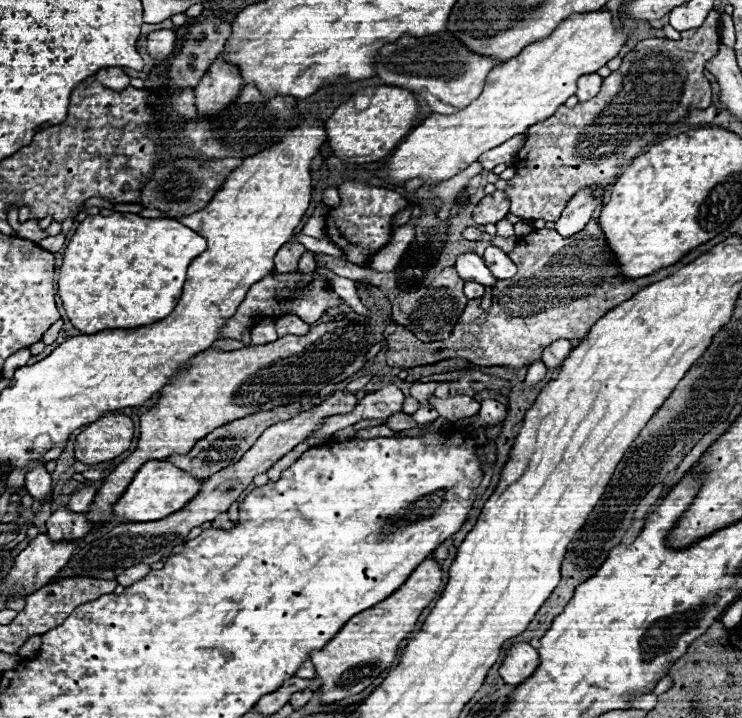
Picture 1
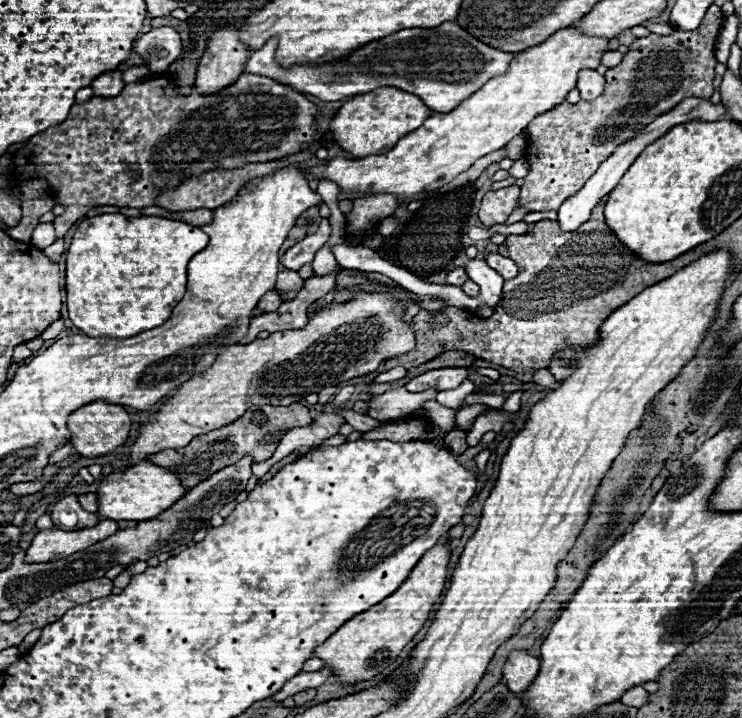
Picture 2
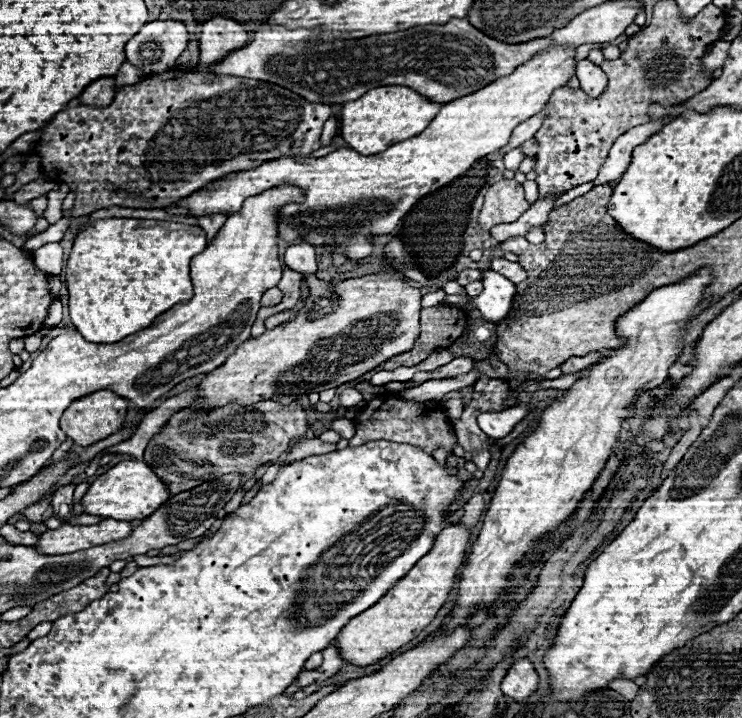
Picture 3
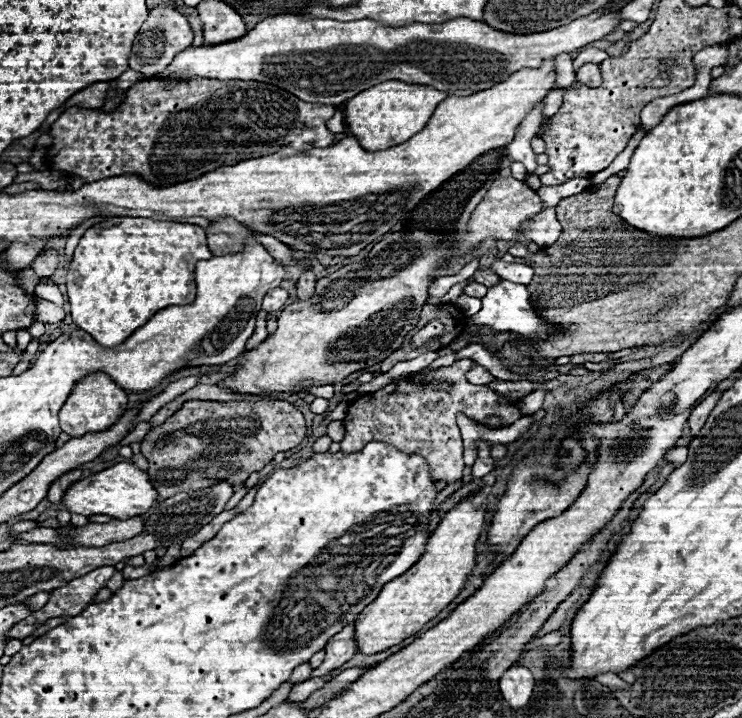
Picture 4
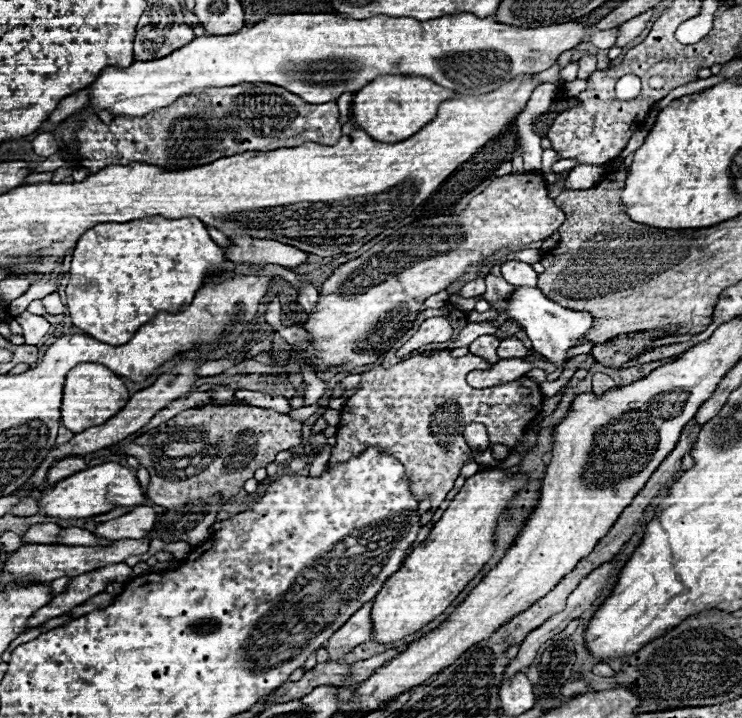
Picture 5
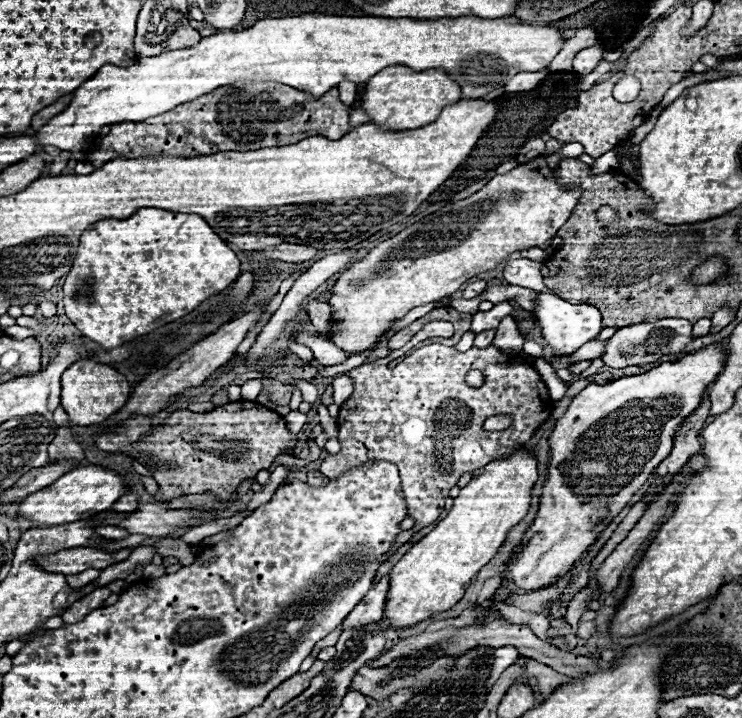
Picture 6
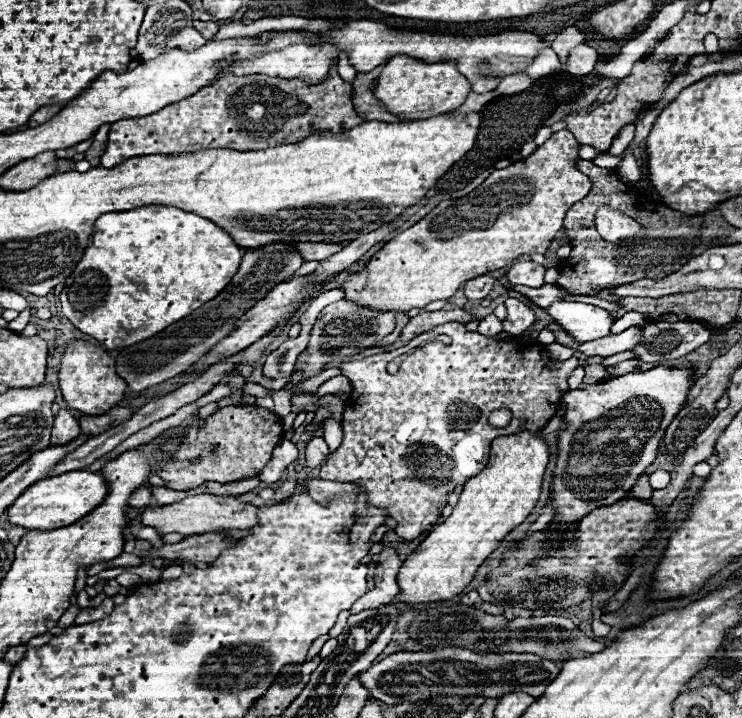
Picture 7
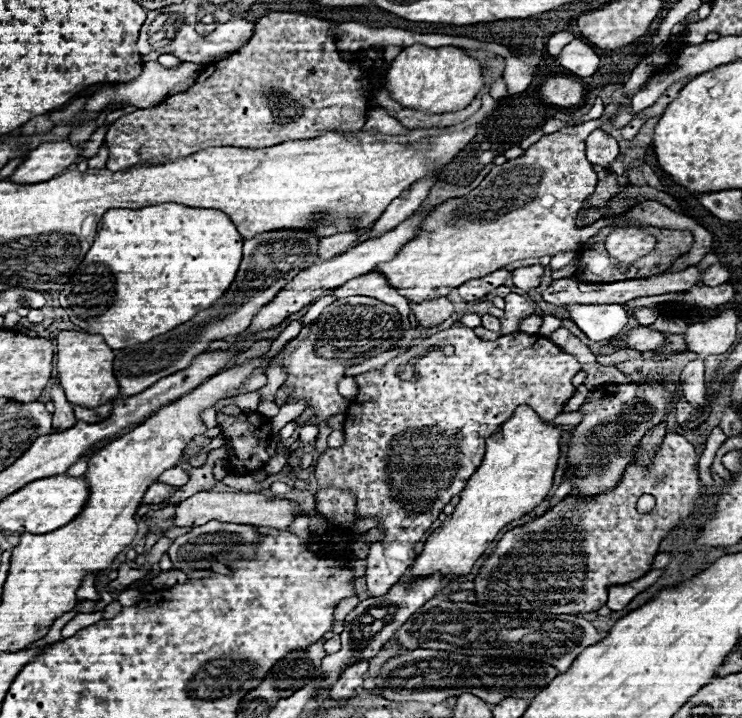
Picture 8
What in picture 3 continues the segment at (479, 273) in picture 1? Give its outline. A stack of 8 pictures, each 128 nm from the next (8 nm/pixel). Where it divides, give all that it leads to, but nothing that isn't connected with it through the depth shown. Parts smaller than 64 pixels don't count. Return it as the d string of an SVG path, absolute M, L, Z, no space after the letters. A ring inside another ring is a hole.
M482 270L484 290L480 296L472 298L472 304L482 312L482 318L494 324L504 322L510 316L512 302L516 296L516 286L494 270Z

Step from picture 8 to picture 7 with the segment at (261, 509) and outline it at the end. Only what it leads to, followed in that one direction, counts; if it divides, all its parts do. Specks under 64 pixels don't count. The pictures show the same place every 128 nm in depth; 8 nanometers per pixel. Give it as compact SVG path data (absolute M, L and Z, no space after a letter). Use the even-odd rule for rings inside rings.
M196 494L188 496L170 506L154 506L142 512L142 526L152 526L162 534L180 532L184 536L202 534L210 530L248 530L258 526L258 508L242 502L236 496L214 496L214 494Z

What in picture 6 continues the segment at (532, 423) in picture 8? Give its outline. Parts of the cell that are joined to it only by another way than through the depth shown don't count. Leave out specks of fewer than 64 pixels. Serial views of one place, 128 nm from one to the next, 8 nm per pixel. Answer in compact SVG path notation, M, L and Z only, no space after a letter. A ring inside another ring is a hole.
M516 446L506 458L498 458L476 470L468 486L454 498L454 506L436 528L416 542L390 570L390 590L384 616L392 628L414 626L438 612L450 610L466 592L472 578L486 566L506 534L526 516L532 488L538 480L538 460L524 446Z

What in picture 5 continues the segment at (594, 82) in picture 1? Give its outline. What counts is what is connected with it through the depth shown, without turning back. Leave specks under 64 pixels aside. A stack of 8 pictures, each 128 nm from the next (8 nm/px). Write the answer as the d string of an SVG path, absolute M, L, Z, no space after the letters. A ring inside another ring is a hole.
M582 56L578 60L578 78L590 78L596 70L596 56Z

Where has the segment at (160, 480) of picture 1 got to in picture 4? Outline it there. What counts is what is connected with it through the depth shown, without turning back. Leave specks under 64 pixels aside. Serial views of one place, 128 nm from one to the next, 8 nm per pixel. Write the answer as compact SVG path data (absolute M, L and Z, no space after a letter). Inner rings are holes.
M118 462L112 468L106 468L98 474L74 482L66 490L60 504L72 514L82 514L82 516L108 514L112 518L130 518L134 514L146 514L156 504L156 490L150 486L146 472L138 470L134 464Z

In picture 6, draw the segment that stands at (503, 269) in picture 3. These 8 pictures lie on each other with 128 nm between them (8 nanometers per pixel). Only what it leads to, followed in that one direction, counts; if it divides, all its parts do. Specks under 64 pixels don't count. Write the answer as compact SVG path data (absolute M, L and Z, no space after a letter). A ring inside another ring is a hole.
M518 258L518 260L510 260L504 268L504 278L508 284L514 286L524 286L536 292L553 292L544 284L544 276L540 274L542 262L534 262L528 258Z

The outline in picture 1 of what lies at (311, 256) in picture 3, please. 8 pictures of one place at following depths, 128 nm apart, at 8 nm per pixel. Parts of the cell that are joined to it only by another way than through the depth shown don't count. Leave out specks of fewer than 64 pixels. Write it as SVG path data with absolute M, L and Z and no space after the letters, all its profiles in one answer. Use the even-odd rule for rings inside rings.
M288 242L286 246L282 246L282 250L278 250L278 254L274 258L276 272L278 274L296 272L298 270L298 262L300 262L304 252L308 252L308 250L302 244L298 244L298 242Z

